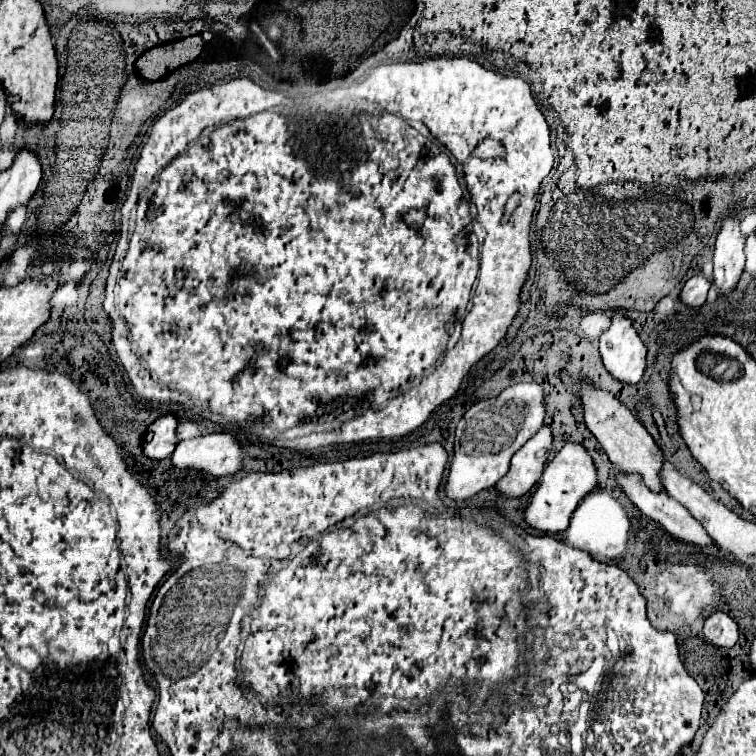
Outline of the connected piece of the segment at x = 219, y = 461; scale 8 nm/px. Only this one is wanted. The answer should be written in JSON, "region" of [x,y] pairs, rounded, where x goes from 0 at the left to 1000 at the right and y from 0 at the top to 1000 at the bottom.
{"region":[[[274,574],[239,582],[226,601],[229,616],[237,622],[266,622],[282,630],[311,627],[319,619],[321,595],[303,574]]]}

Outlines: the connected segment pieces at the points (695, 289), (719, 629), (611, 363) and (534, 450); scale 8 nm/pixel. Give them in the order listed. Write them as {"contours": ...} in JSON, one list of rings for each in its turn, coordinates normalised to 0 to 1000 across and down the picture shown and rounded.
{"contours":[[[[927,362],[911,368],[906,373],[906,378],[901,381],[901,389],[898,389],[898,397],[903,405],[909,407],[927,407],[933,402],[933,394],[935,394],[935,386],[940,381],[940,370],[938,368],[930,368]]],[[[959,810],[940,812],[930,825],[930,836],[940,852],[956,854],[956,857],[970,857],[978,844],[975,825]]],[[[824,415],[811,418],[806,437],[792,447],[792,463],[798,484],[813,503],[835,511],[851,503],[856,487],[856,460]]],[[[718,563],[689,595],[676,606],[673,627],[668,627],[657,638],[657,648],[663,648],[668,656],[684,659],[697,653],[718,627],[718,619],[724,614],[724,606],[729,603],[731,593],[731,571],[729,563]]]]}

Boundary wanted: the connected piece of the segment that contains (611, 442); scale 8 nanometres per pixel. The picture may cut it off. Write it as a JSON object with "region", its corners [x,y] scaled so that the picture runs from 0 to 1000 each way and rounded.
{"region":[[[774,511],[766,521],[771,529],[774,561],[798,590],[811,616],[824,627],[848,627],[848,635],[853,635],[853,643],[858,643],[861,648],[877,648],[877,638],[874,638],[877,598],[866,587],[856,566],[808,519]]]}

